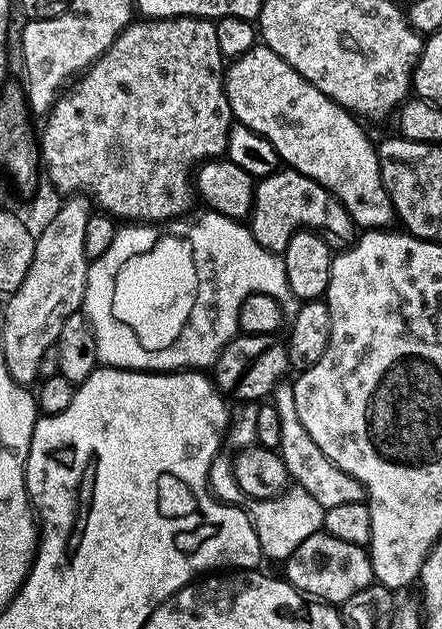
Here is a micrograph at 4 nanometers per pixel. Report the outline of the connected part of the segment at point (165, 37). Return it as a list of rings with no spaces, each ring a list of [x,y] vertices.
[[[178,16],[175,20],[140,18],[123,28],[114,43],[57,99],[51,112],[47,113],[48,125],[44,128],[44,136],[48,141],[45,142],[43,136],[42,160],[53,184],[60,190],[72,188],[68,190],[87,194],[101,213],[120,222],[167,222],[191,213],[188,211],[192,208],[192,196],[194,200],[194,169],[209,158],[220,158],[227,153],[228,132],[234,123],[228,95],[224,92],[220,63],[222,57],[218,50],[216,25],[211,20],[194,16]]]

